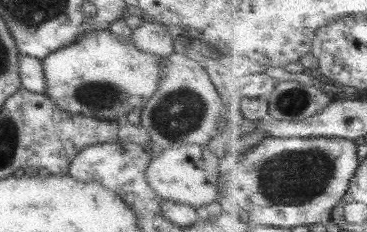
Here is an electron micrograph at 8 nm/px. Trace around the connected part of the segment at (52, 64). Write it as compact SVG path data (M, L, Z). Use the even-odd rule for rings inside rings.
M108 29L98 30L98 31L89 31L83 34L80 39L68 45L67 47L57 49L52 51L41 60L41 68L43 68L43 76L45 76L45 91L44 94L57 106L59 106L63 111L68 111L69 113L81 114L91 116L95 114L97 119L101 118L119 118L125 117L128 111L132 109L137 109L145 105L145 102L155 93L157 89L157 84L159 81L159 75L161 75L161 57L157 55L151 55L150 53L143 53L142 51L137 51L129 39L117 39L115 35L111 35Z

